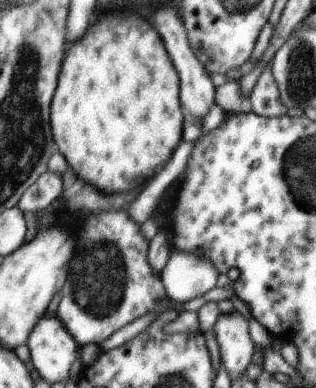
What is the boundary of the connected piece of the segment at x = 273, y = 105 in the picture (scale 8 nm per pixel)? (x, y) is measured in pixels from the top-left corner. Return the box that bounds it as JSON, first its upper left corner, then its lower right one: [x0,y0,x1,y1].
[249,65,287,118]

